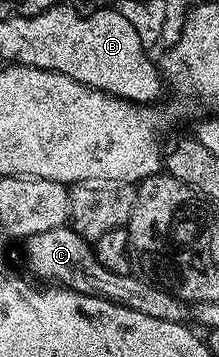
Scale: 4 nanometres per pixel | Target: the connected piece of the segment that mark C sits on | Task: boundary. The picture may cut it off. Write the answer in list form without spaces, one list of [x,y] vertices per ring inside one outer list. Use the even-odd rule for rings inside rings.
[[[68,225],[32,235],[30,239],[24,240],[23,247],[25,247],[25,263],[30,271],[28,274],[38,275],[41,278],[38,280],[46,284],[70,287],[79,295],[94,295],[107,300],[108,303],[117,303],[121,307],[135,309],[135,313],[147,313],[147,317],[155,317],[159,321],[179,324],[186,322],[187,307],[184,302],[148,286],[145,280],[136,274],[124,275],[111,273],[111,269],[103,269],[103,265],[99,265],[96,250],[91,246],[90,240],[75,233]]]

